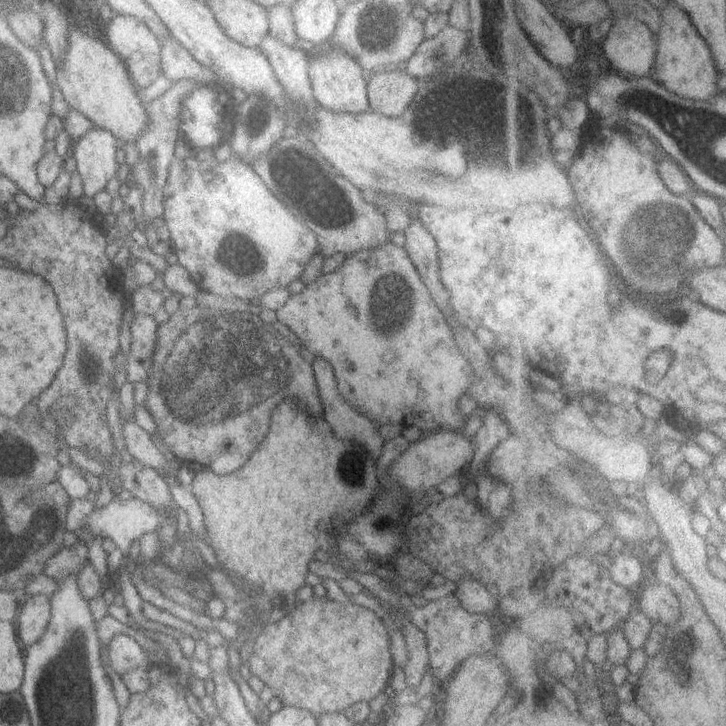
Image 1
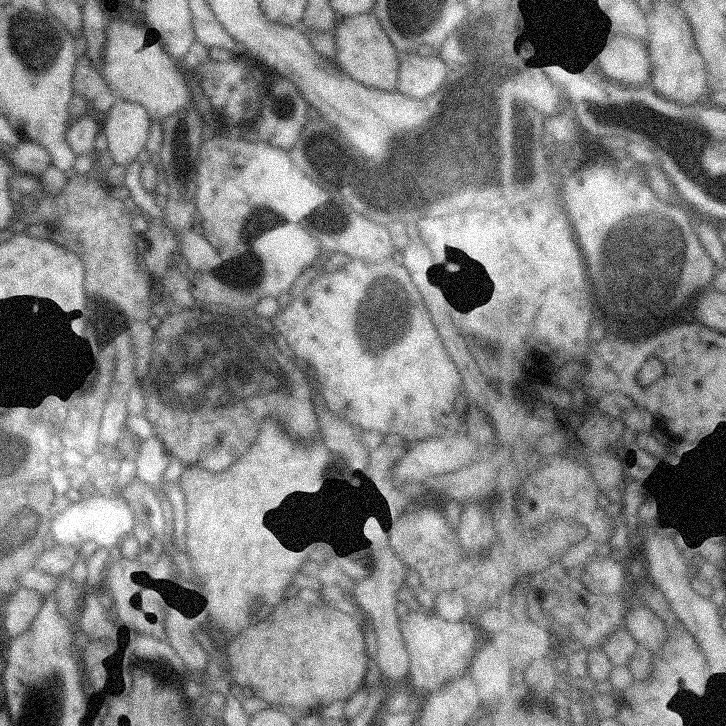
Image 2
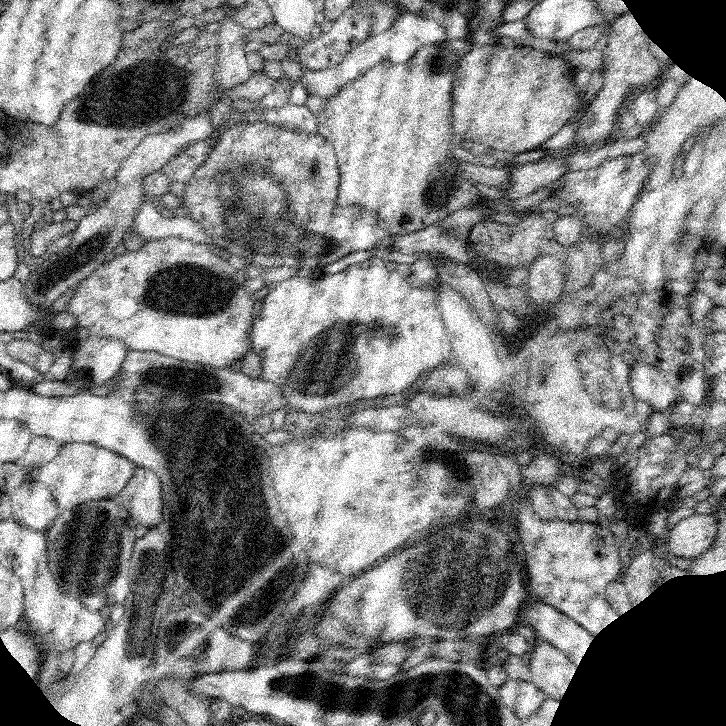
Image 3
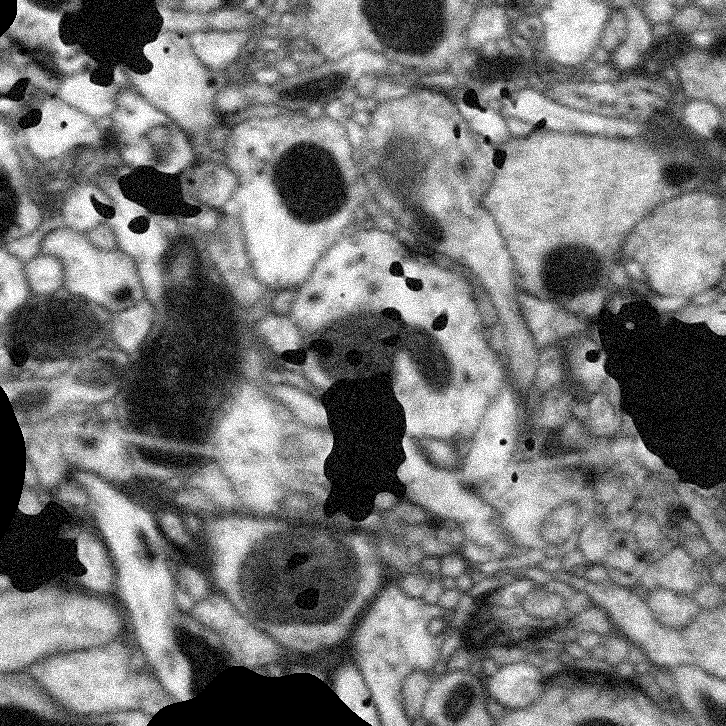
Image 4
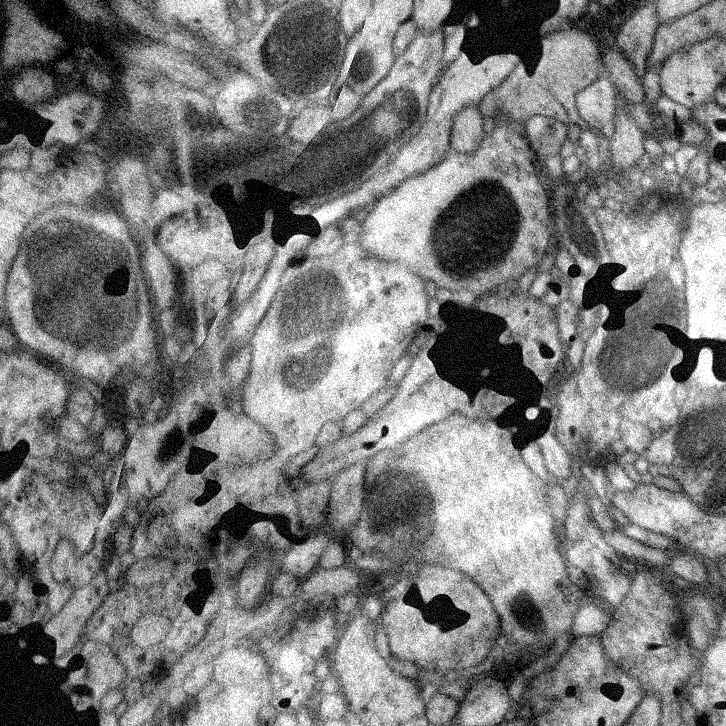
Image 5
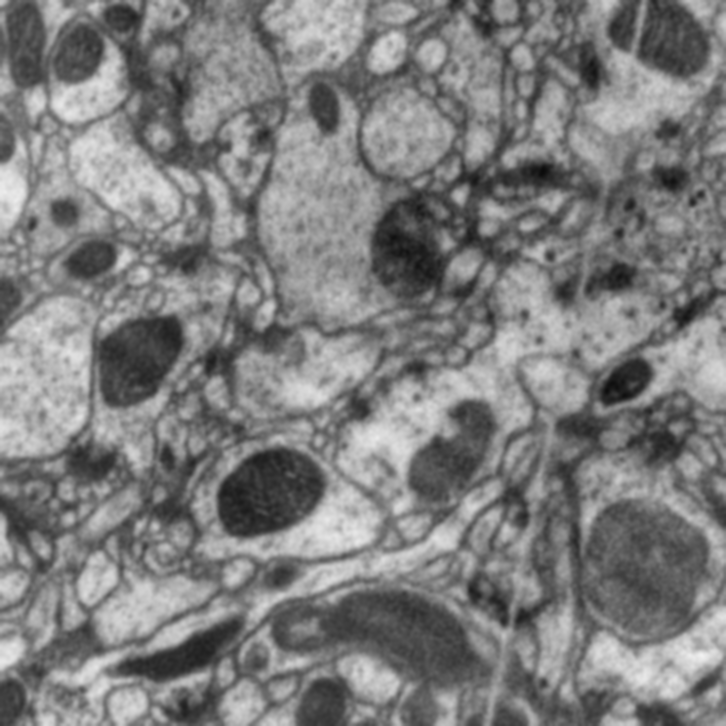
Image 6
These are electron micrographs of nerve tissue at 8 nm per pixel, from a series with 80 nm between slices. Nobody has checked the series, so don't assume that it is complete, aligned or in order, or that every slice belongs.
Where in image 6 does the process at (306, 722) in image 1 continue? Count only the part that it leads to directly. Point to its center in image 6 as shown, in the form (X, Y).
(384, 53)

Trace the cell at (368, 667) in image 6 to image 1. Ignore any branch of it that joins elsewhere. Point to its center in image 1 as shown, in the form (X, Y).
(388, 92)

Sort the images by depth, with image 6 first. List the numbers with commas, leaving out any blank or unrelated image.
6, 5, 4, 3, 2, 1

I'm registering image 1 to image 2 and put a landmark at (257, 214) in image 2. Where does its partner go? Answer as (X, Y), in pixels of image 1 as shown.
(229, 238)

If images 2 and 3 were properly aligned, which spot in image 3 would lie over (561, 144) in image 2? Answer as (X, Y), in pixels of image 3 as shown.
(291, 633)

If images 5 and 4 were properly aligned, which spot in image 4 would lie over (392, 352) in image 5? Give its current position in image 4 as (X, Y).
(424, 268)

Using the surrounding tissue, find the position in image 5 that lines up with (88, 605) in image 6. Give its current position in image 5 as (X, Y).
(597, 79)

